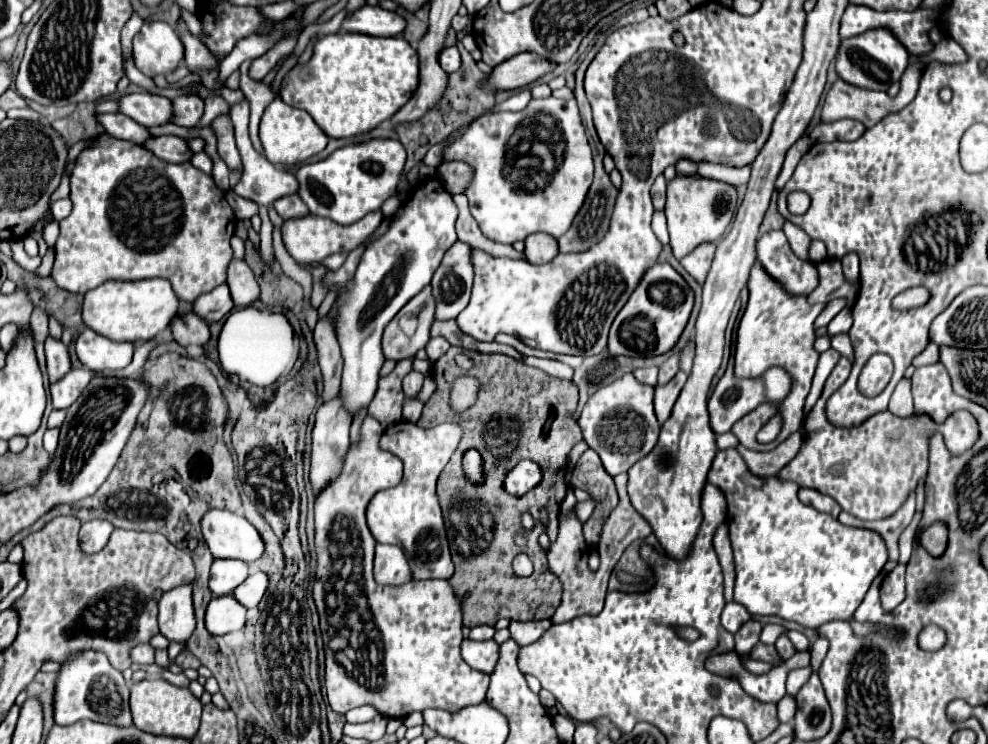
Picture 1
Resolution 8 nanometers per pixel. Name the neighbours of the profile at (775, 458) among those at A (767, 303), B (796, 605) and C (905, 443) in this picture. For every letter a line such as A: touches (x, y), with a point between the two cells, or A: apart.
A: touches (768, 450)
B: touches (749, 470)
C: touches (792, 458)

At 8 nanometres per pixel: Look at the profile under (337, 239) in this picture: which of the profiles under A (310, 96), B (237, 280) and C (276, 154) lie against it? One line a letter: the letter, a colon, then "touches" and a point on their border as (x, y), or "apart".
A: apart
B: apart
C: apart

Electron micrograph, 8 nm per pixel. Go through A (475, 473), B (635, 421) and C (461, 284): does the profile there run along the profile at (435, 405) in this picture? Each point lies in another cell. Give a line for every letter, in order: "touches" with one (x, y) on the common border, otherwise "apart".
A: touches (481, 466)
B: touches (580, 429)
C: apart

